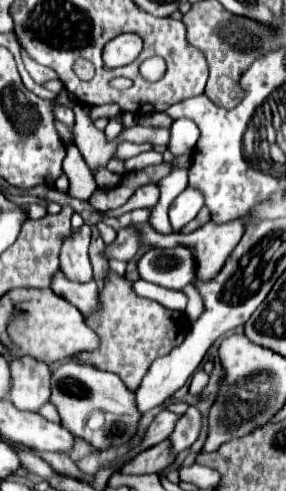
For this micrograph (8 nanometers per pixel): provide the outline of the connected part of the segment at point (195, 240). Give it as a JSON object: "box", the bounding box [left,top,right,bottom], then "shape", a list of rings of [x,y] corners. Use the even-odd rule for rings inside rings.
{"box":[130,220,244,282],"shape":[[[238,220],[226,222],[226,224],[214,224],[208,222],[202,228],[198,228],[192,234],[180,234],[180,232],[172,232],[172,234],[160,234],[156,232],[148,222],[140,222],[140,224],[130,224],[138,236],[140,236],[140,244],[142,246],[152,246],[152,248],[172,248],[172,246],[188,246],[192,250],[192,254],[196,254],[196,282],[208,282],[208,278],[214,278],[224,262],[228,260],[228,254],[232,254],[232,250],[236,248],[236,244],[240,242],[242,234],[244,234],[244,226]]]}

